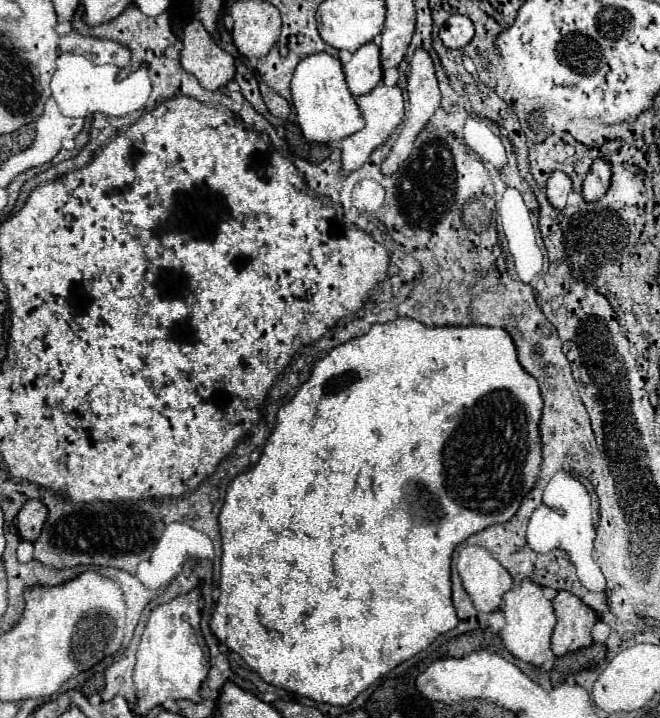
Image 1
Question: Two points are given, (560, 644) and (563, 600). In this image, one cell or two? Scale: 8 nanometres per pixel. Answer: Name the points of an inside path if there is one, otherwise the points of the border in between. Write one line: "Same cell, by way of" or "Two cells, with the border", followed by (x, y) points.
Same cell, by way of (568, 622)

